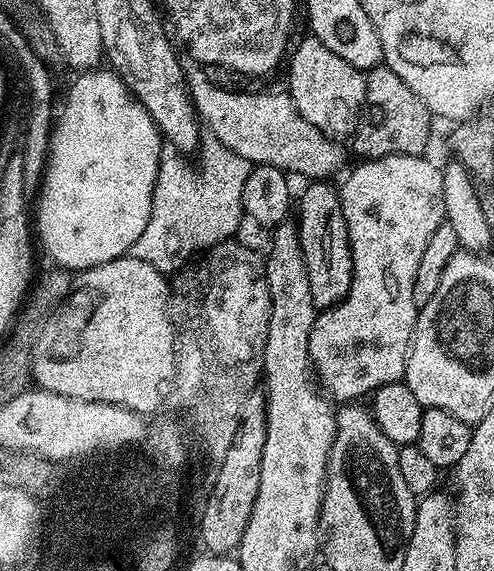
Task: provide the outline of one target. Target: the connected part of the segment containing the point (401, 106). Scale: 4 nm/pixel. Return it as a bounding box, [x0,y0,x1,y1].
[353,66,432,160]

